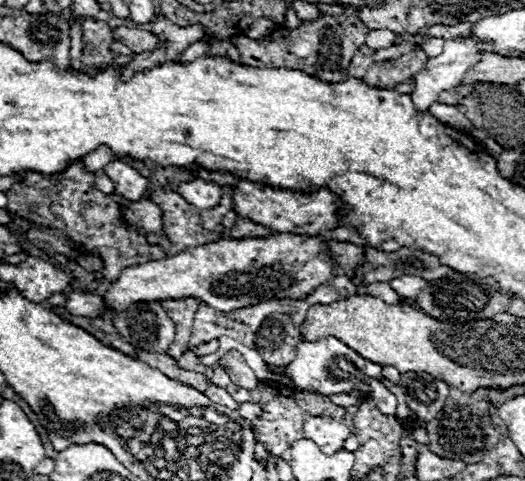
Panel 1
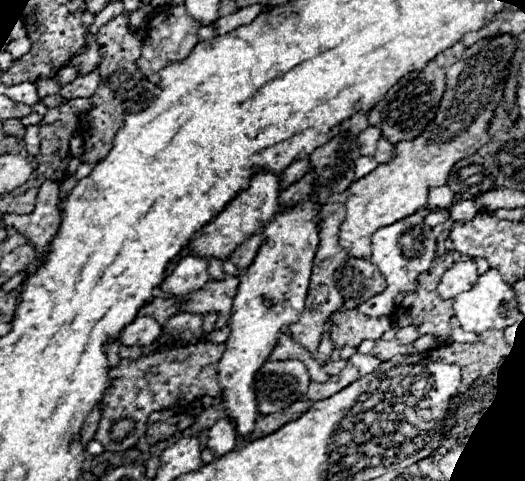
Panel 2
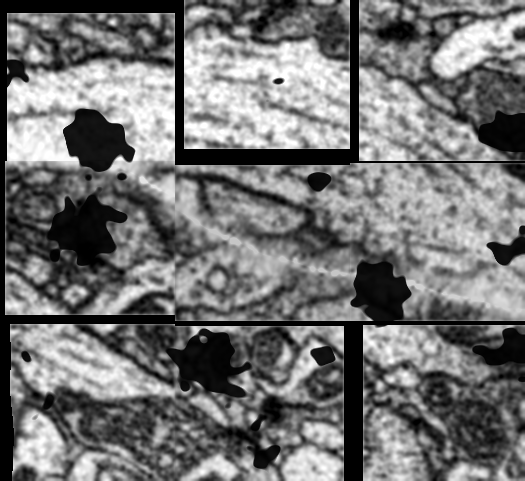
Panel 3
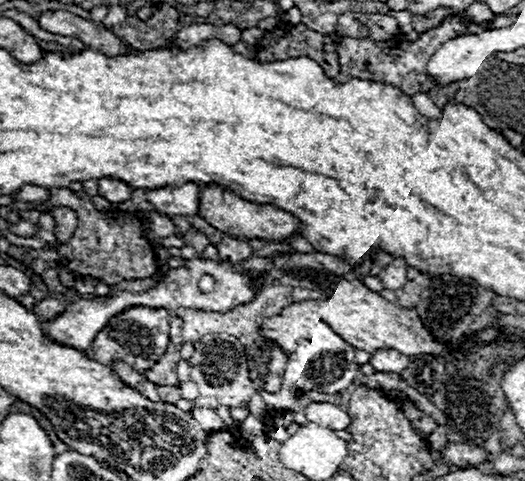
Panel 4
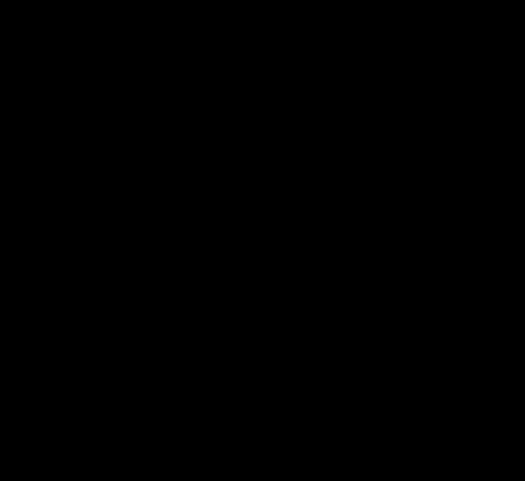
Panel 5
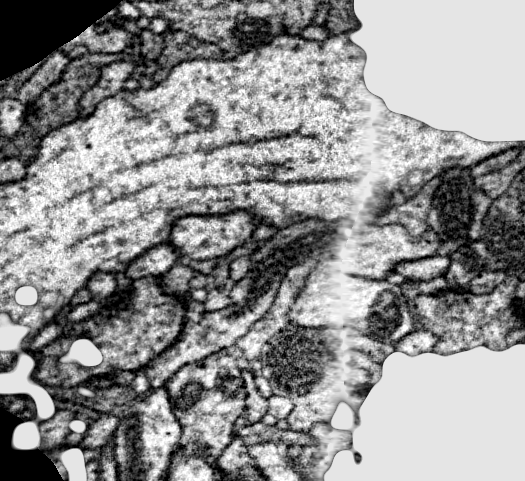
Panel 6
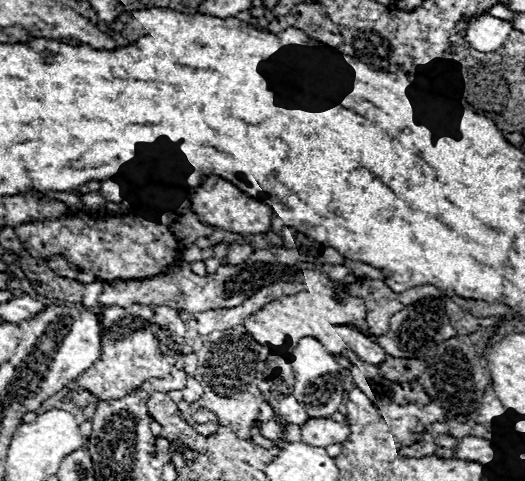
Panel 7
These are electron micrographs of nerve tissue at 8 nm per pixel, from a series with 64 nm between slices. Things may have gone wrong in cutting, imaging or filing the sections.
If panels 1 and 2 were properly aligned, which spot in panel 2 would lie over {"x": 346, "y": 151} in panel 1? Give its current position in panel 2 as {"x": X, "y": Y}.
{"x": 226, "y": 124}

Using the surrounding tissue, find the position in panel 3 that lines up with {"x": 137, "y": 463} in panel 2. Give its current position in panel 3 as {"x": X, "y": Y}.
{"x": 18, "y": 236}

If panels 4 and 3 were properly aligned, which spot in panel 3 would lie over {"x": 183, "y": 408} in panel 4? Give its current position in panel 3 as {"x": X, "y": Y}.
{"x": 188, "y": 404}

